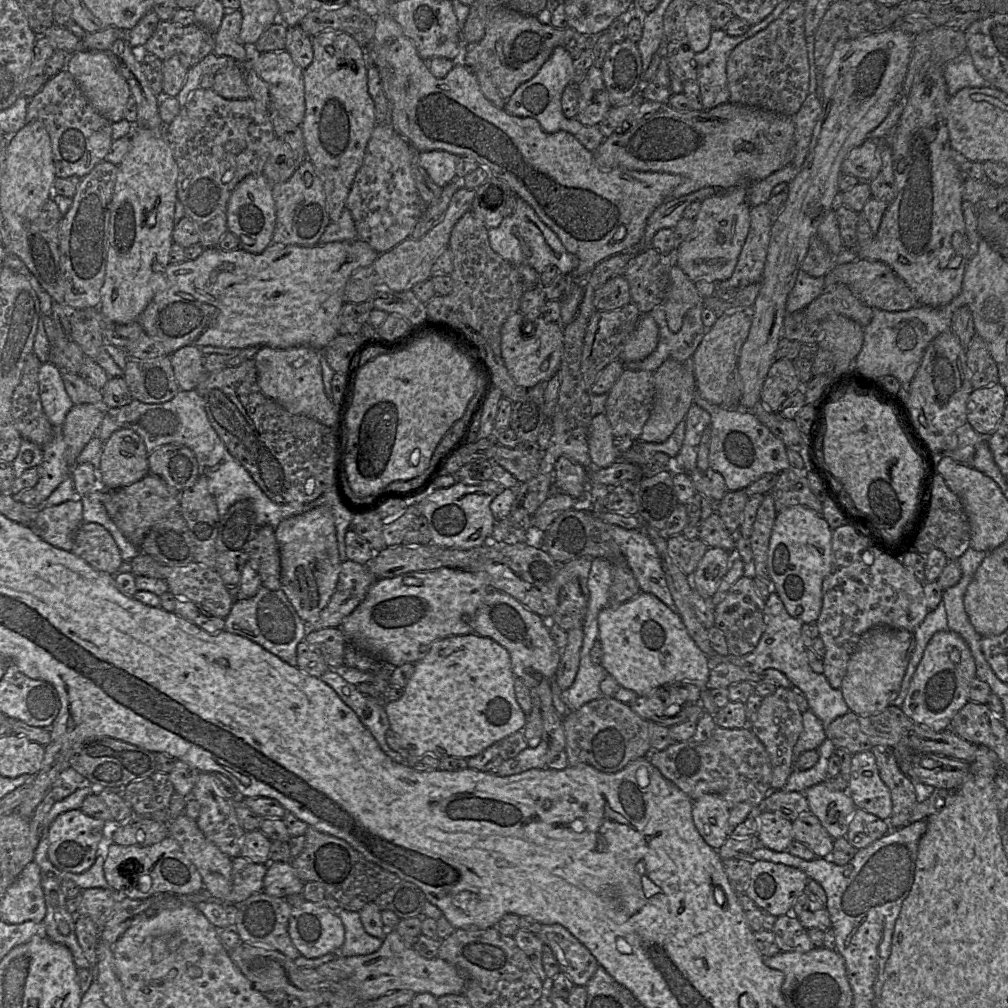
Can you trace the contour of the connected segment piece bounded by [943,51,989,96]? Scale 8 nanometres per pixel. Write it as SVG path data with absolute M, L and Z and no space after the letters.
M965 51L944 66L944 78L950 96L965 87L982 88L989 86L977 71L972 56Z

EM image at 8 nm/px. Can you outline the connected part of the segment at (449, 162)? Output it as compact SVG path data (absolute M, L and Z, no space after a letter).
M433 150L418 154L419 165L434 184L443 188L456 179L455 168L460 157L446 151Z

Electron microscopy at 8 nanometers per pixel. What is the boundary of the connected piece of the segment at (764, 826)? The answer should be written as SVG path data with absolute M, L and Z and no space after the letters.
M762 811L757 833L761 845L776 852L786 851L792 837L792 821L777 812Z

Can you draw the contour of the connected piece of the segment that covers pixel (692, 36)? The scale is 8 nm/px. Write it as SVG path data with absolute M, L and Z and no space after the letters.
M692 4L685 18L686 41L694 53L703 52L709 45L714 30L708 8Z

